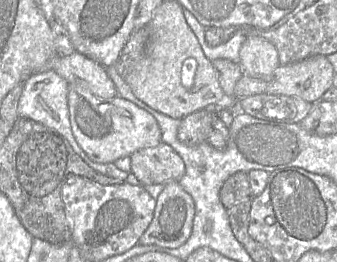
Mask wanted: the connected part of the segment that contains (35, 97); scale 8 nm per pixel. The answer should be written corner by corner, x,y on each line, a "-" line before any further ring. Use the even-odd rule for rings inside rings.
46,70
30,76
23,83
23,90
17,107
18,117
33,120
57,131
68,141
73,151
96,172
117,180
126,180
128,173
121,171
113,163
102,164
92,161
77,143
69,120
68,85
67,81
54,70

